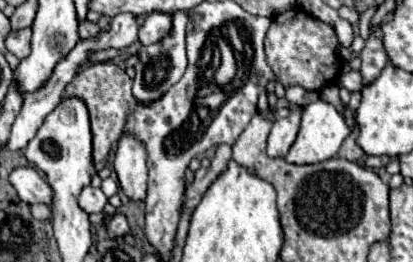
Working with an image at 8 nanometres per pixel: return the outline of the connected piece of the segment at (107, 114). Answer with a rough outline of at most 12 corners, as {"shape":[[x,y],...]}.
{"shape":[[111,61],[83,67],[65,97],[91,117],[93,161],[109,155],[135,109],[131,77]]}

